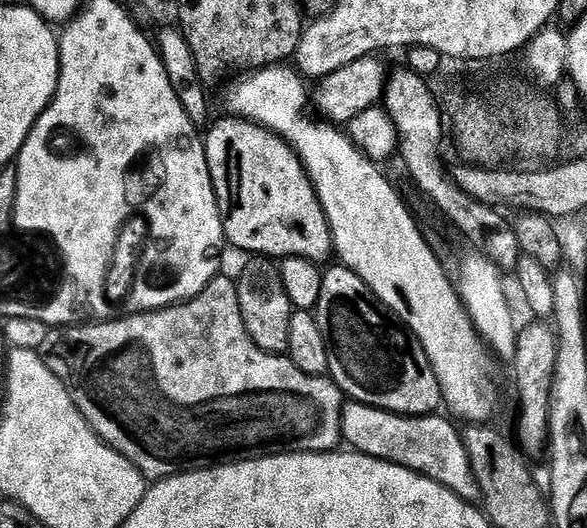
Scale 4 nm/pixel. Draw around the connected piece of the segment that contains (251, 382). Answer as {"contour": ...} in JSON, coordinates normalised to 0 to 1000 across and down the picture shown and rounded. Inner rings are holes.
{"contour":[[[385,521],[365,525],[349,545],[332,563],[319,570],[308,570],[303,578],[288,578],[281,585],[262,585],[259,593],[235,589],[221,595],[225,600],[198,604],[177,604],[167,612],[155,612],[155,646],[162,646],[162,657],[155,657],[145,644],[145,614],[123,616],[119,619],[94,619],[85,625],[80,640],[68,644],[63,665],[87,665],[87,691],[83,703],[104,718],[104,725],[118,741],[124,763],[135,775],[135,782],[152,801],[152,809],[172,833],[187,847],[198,850],[208,866],[215,866],[225,881],[235,884],[245,905],[276,907],[298,903],[307,892],[330,892],[334,888],[363,888],[370,881],[397,881],[402,873],[431,873],[436,866],[465,866],[470,858],[560,858],[576,852],[581,843],[584,818],[584,769],[588,748],[572,733],[569,722],[555,712],[530,714],[516,706],[487,674],[474,669],[453,669],[417,627],[417,608],[411,604],[411,581],[404,574],[402,534],[394,532]],[[97,665],[118,669],[111,672],[111,714],[104,710],[101,688],[94,684]],[[271,737],[302,767],[271,767]]]}

